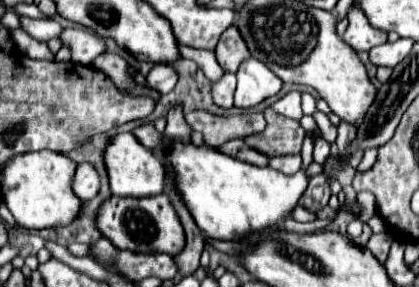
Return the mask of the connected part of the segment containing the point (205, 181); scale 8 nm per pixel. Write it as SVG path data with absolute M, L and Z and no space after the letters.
M306 134L301 149L302 168L292 176L270 166L258 168L254 164L234 160L210 146L176 144L170 150L168 160L172 162L178 178L178 192L182 192L182 200L190 208L198 228L214 240L240 240L250 234L260 234L292 214L308 186L306 170L312 164L312 150L314 136Z

